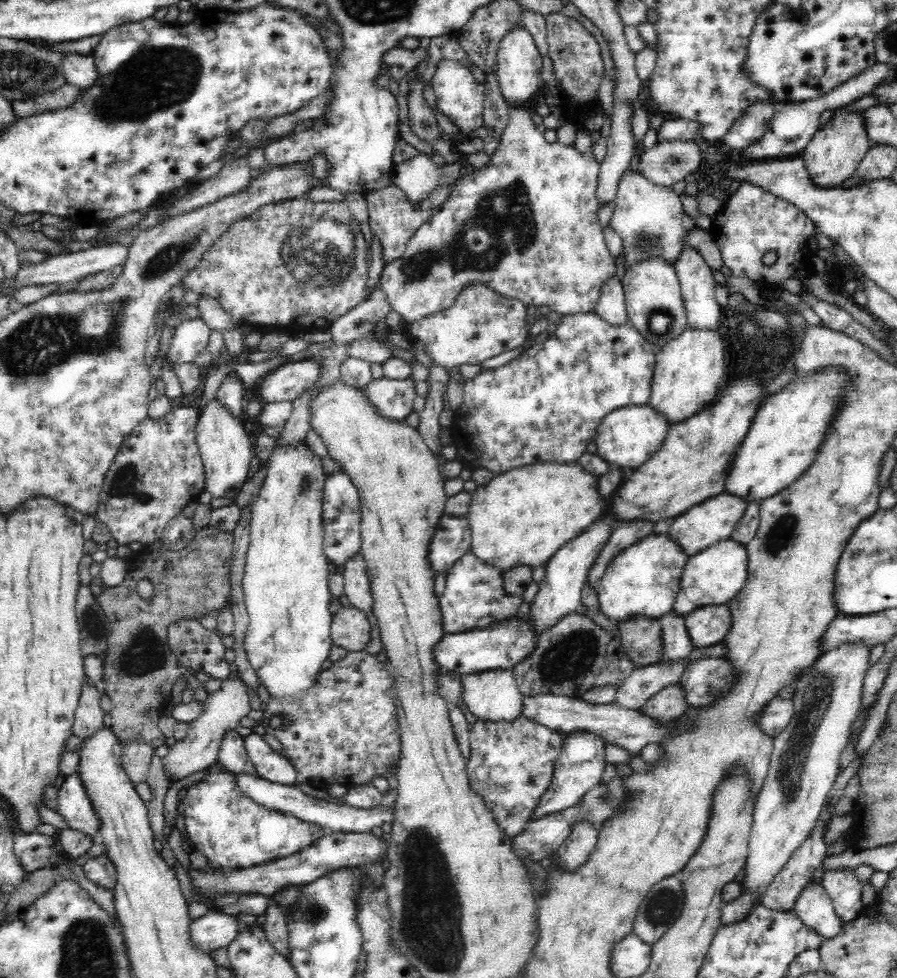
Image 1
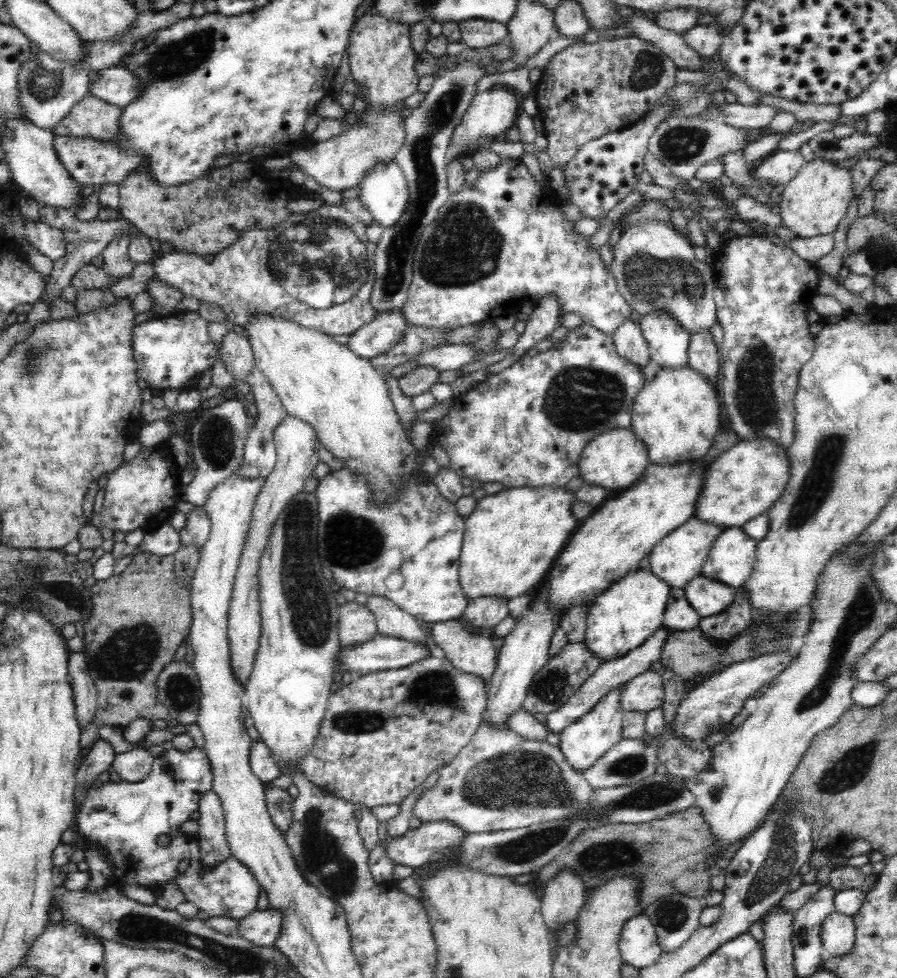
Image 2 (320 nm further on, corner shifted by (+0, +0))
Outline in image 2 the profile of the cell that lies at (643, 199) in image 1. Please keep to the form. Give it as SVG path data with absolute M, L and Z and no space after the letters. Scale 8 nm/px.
M640 221L628 229L613 248L613 260L609 271L612 272L620 295L630 305L631 310L636 311L640 316L653 309L664 309L679 321L688 335L710 332L718 321L713 295L716 286L715 272L706 262L698 261L694 257L694 247L689 242L685 242L685 238L681 238L670 225L665 225L662 221Z

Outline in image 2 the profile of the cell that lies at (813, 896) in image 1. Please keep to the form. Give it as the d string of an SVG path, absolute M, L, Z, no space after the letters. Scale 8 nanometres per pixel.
M838 911L829 913L821 925L821 940L827 957L842 957L856 944L856 926L850 916Z

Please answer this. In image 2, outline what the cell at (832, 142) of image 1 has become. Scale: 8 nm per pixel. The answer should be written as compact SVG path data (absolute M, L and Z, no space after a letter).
M817 157L816 160L806 162L785 186L778 200L777 212L782 219L780 226L794 232L797 238L834 234L852 198L851 173L836 167L833 161Z

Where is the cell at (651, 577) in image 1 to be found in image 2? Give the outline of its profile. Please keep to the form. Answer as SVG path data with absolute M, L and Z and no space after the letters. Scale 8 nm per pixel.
M651 571L630 572L616 584L610 585L608 590L600 593L590 606L583 644L599 657L600 664L625 657L663 627L663 614L670 591L671 589Z

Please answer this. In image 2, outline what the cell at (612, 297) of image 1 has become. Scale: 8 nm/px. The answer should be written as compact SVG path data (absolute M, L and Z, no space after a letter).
M628 319L613 334L613 343L619 355L643 369L650 360L649 346L643 337L641 327Z

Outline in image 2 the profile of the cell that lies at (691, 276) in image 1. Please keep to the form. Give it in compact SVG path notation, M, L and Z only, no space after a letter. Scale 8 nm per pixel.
M704 331L690 335L688 356L689 367L711 381L715 388L715 384L718 383L718 374L721 373L721 358L719 348L714 344L710 332Z

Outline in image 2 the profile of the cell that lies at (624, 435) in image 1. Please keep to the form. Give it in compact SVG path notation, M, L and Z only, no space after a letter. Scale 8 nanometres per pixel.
M615 428L589 441L580 456L578 477L583 483L599 485L606 490L626 490L641 479L648 467L648 458L647 446L630 428Z

